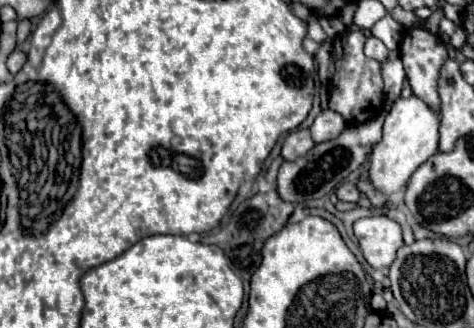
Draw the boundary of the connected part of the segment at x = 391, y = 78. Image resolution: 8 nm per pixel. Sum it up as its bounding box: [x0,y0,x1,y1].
[381,52,405,100]

